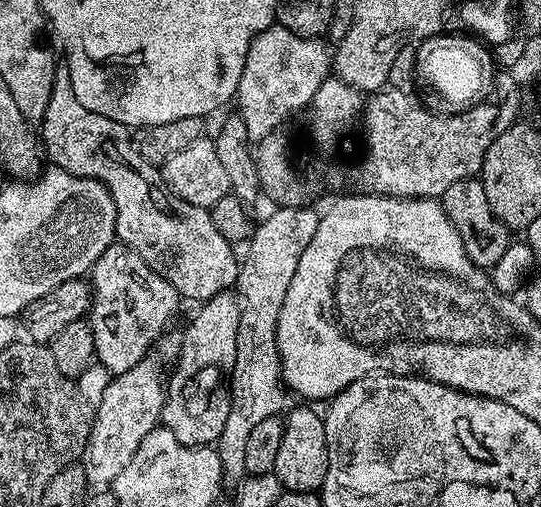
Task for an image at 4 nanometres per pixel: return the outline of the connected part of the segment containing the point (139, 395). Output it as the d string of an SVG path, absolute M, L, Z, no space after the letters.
M153 355L147 356L135 367L131 367L126 373L116 374L110 380L107 391L103 391L103 399L93 410L91 435L87 439L83 454L83 464L90 490L108 490L112 486L113 480L119 475L119 471L123 471L127 467L127 463L131 463L135 451L139 449L145 436L152 429L158 428L161 412L165 406L167 385L163 380L163 373L161 377L161 365L156 361L155 357Z

